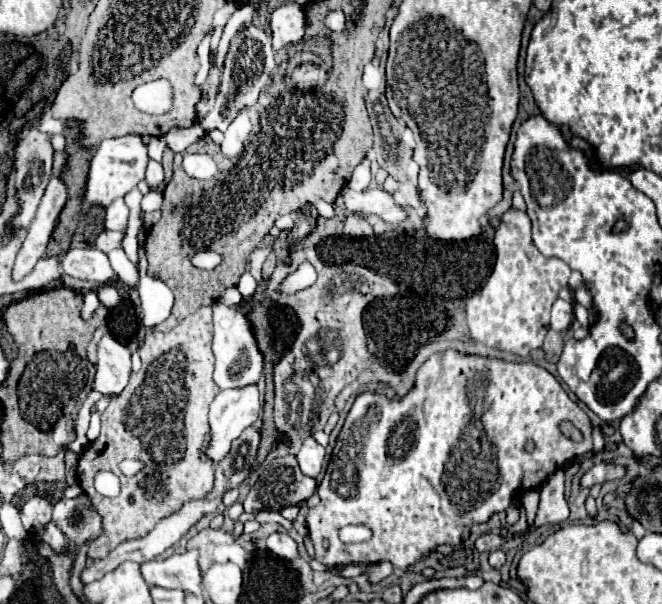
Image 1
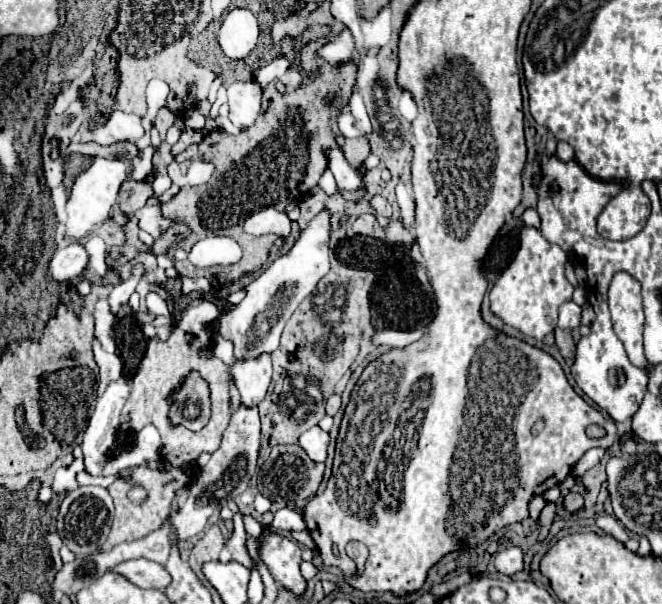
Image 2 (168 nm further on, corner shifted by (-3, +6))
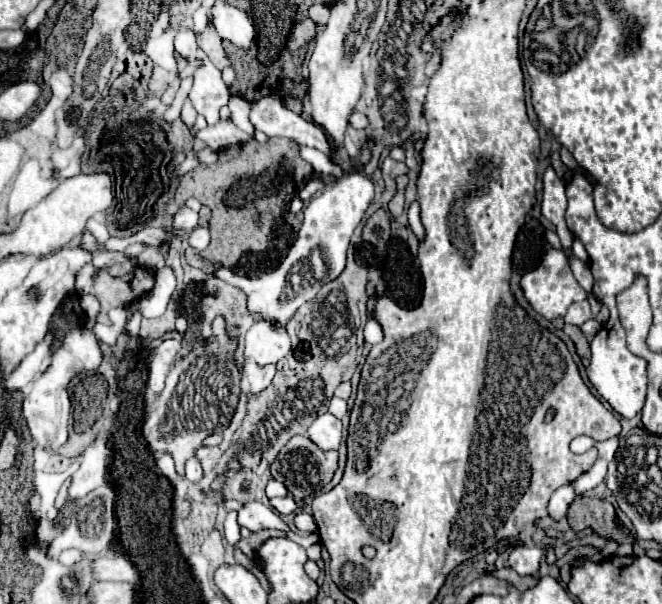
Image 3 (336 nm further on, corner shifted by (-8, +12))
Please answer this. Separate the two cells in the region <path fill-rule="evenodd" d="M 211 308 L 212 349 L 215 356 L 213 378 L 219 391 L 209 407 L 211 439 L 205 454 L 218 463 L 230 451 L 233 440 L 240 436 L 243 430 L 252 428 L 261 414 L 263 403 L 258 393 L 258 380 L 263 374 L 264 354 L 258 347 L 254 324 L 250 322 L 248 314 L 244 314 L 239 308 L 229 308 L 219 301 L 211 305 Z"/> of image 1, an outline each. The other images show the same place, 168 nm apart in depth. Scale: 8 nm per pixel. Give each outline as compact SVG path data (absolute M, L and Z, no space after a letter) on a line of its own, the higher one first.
M217 301L211 305L213 321L212 349L215 356L214 382L219 389L241 388L249 384L256 384L263 374L264 354L258 347L254 324L250 322L248 314L239 308L229 308Z
M258 383L241 386L241 388L219 389L214 401L211 402L209 407L211 439L209 439L205 454L215 463L220 462L228 454L233 440L240 436L243 430L252 428L252 425L258 420L263 409L258 390Z

